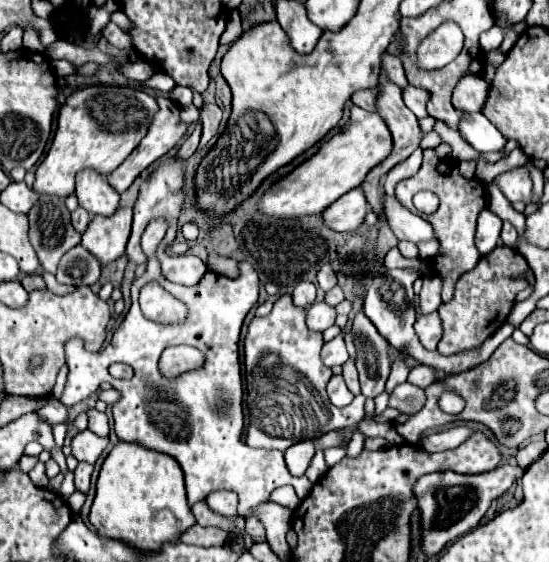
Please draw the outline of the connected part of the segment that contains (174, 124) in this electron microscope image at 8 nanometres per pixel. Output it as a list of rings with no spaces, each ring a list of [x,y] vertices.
[[[155,96],[155,100],[157,100],[157,104],[159,104],[159,110],[157,110],[157,114],[153,116],[153,120],[151,120],[151,124],[149,124],[149,130],[147,130],[147,134],[145,134],[145,140],[141,140],[141,144],[129,154],[129,158],[127,158],[119,168],[115,168],[113,172],[107,174],[107,182],[109,182],[117,192],[125,192],[125,190],[133,184],[133,180],[135,180],[145,168],[149,168],[155,160],[163,158],[169,150],[173,150],[173,148],[179,144],[179,140],[183,140],[185,134],[187,134],[187,124],[179,118],[179,104],[177,104],[175,100],[163,98],[163,96]]]

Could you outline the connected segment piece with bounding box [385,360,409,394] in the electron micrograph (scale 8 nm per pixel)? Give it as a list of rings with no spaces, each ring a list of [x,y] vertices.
[[[397,360],[397,362],[391,366],[391,376],[389,376],[389,380],[387,380],[385,392],[387,392],[387,394],[393,394],[393,390],[407,380],[407,374],[409,374],[409,368],[405,368],[405,364],[401,364],[401,360]]]

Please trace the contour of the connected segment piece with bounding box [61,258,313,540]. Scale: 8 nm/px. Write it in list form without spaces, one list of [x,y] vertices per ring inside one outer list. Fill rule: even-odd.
[[[153,258],[147,262],[147,272],[137,278],[131,286],[131,308],[113,334],[113,340],[107,348],[91,354],[81,346],[79,338],[73,338],[65,344],[69,378],[61,402],[73,406],[96,392],[104,382],[113,384],[121,392],[121,400],[113,406],[115,432],[119,440],[139,442],[147,448],[155,448],[167,454],[173,454],[183,468],[187,500],[189,506],[205,500],[215,490],[233,490],[239,497],[238,515],[245,520],[247,534],[259,540],[265,540],[265,526],[253,510],[269,502],[269,496],[275,488],[291,484],[297,490],[297,496],[303,500],[311,492],[311,482],[301,476],[295,478],[289,474],[283,452],[279,450],[255,450],[247,444],[241,444],[243,432],[243,408],[241,408],[241,366],[239,366],[239,332],[243,318],[257,304],[259,298],[259,278],[251,264],[239,264],[241,274],[237,280],[207,272],[199,284],[187,288],[173,284],[161,276],[159,262]],[[147,282],[159,282],[175,298],[189,302],[189,320],[181,326],[163,326],[147,320],[139,310],[139,290]],[[187,344],[205,352],[205,366],[193,374],[183,374],[181,378],[169,382],[159,374],[157,362],[161,352],[167,346]],[[113,362],[123,362],[133,368],[133,378],[117,380],[108,372]],[[167,404],[175,404],[179,412],[171,412]]]

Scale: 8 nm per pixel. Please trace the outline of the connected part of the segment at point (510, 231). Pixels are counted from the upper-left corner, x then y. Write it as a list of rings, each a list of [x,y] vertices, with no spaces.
[[[503,222],[503,230],[501,230],[501,240],[505,246],[513,246],[517,240],[517,228],[511,222]]]

